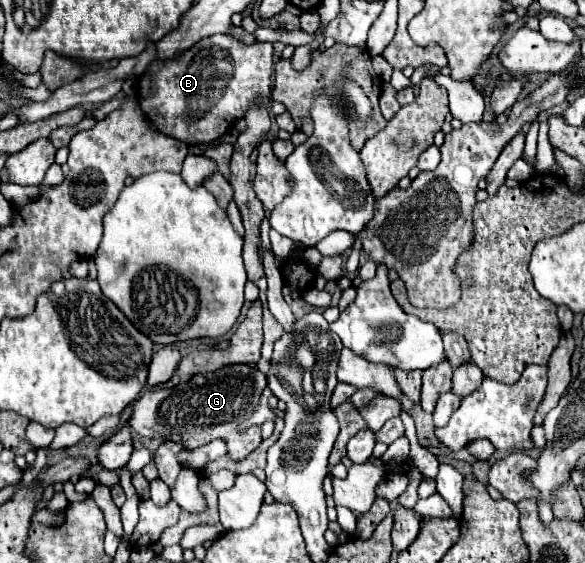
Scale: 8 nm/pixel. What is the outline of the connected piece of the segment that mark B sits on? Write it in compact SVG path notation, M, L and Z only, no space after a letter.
M210 36L170 62L150 64L150 74L140 82L140 102L158 132L190 146L210 144L222 138L250 106L268 106L272 90L272 44L244 46L230 36Z

